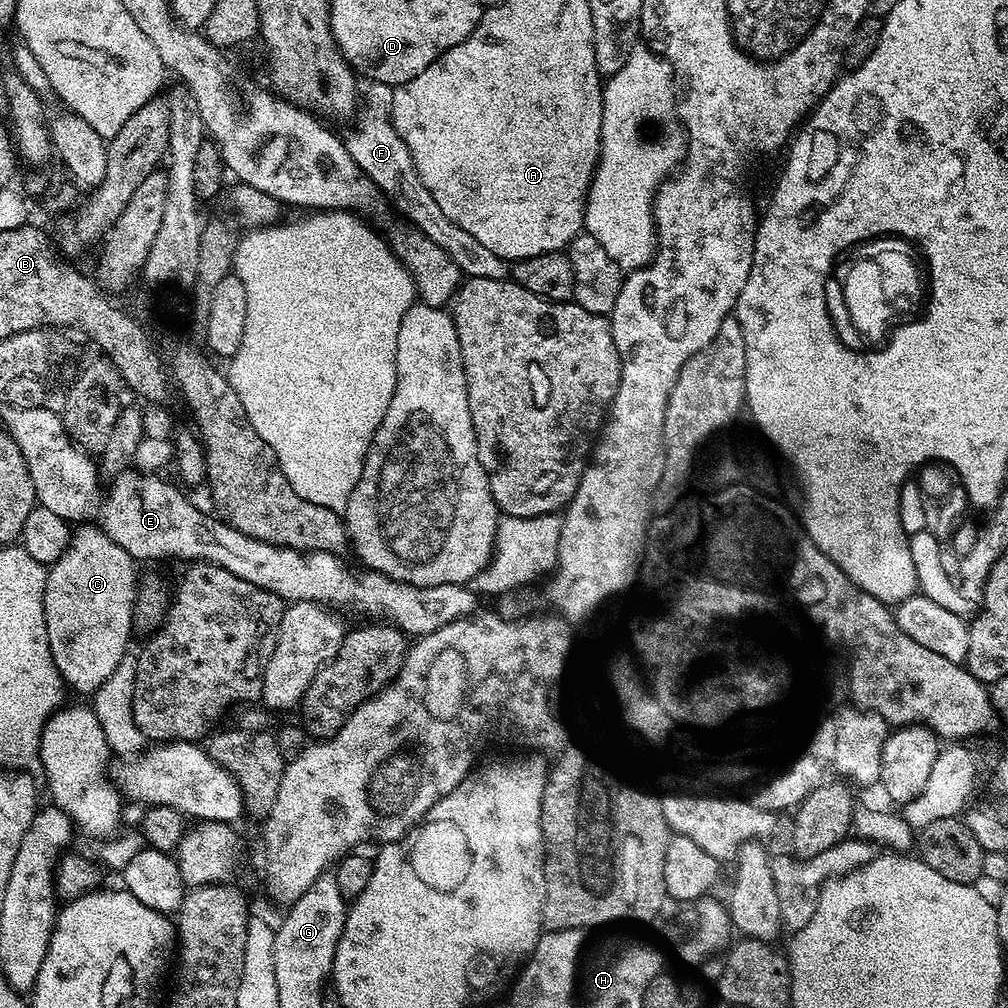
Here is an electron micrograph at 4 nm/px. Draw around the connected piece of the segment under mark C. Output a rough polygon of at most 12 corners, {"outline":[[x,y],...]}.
{"outline":[[95,523],[47,569],[48,649],[95,694],[134,633],[137,565]]}

